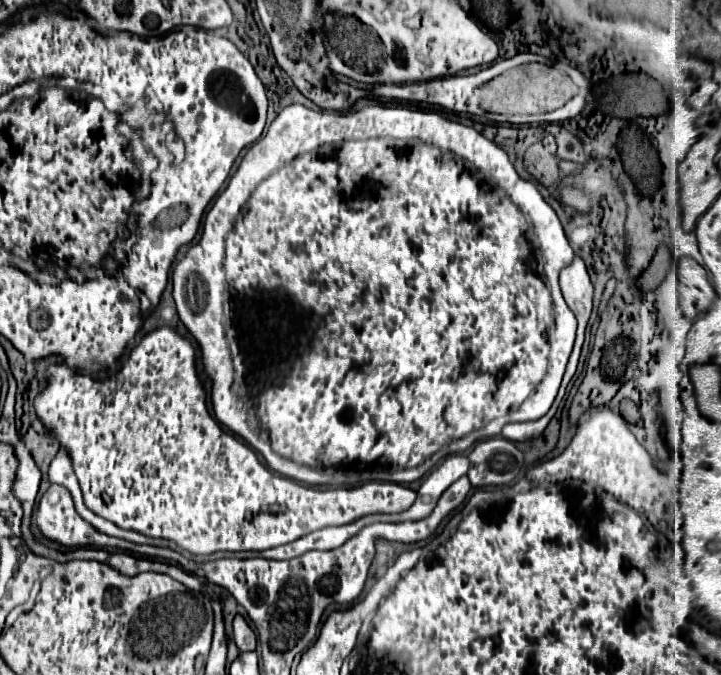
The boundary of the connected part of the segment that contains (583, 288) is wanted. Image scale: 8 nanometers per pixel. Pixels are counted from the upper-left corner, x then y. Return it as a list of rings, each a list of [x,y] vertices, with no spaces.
[[[575,256],[573,262],[569,266],[565,266],[565,270],[561,270],[561,290],[563,290],[565,302],[575,312],[577,322],[579,322],[575,348],[573,348],[573,354],[571,354],[567,370],[565,370],[565,380],[569,380],[569,378],[573,378],[577,364],[579,364],[579,354],[581,354],[581,346],[585,340],[585,326],[591,316],[591,300],[593,300],[593,284],[589,280],[585,262],[579,256]]]

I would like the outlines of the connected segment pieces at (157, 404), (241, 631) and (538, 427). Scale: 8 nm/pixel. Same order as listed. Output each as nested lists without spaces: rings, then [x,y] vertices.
[[[163,326],[157,328],[153,332],[149,332],[147,336],[143,336],[143,340],[139,340],[139,344],[131,350],[127,362],[115,373],[112,379],[105,382],[84,376],[77,372],[75,368],[67,366],[65,362],[59,364],[51,364],[49,366],[49,374],[47,374],[47,388],[35,398],[35,414],[37,418],[41,418],[41,424],[45,426],[45,432],[55,438],[59,442],[61,448],[65,448],[71,456],[73,462],[73,470],[77,474],[77,480],[81,484],[83,490],[83,500],[85,506],[95,512],[97,516],[113,522],[115,526],[123,528],[123,530],[135,530],[139,534],[145,534],[149,538],[165,538],[171,542],[177,542],[183,550],[191,552],[191,554],[213,554],[219,550],[231,550],[231,552],[239,552],[239,550],[267,550],[267,548],[275,548],[281,544],[289,544],[309,532],[315,532],[319,528],[325,526],[341,526],[341,524],[349,524],[361,516],[367,514],[377,514],[377,512],[401,512],[407,510],[413,502],[415,502],[415,492],[403,484],[393,484],[393,482],[367,482],[363,486],[355,486],[355,488],[327,488],[327,490],[317,490],[317,488],[301,488],[299,482],[273,474],[269,468],[265,468],[257,454],[243,442],[243,444],[235,444],[235,436],[225,432],[221,428],[221,424],[211,418],[209,410],[207,410],[207,392],[203,386],[203,380],[199,376],[197,370],[197,344],[179,334],[179,330],[175,326]]]
[[[235,616],[235,620],[233,620],[233,640],[241,652],[255,650],[255,646],[257,646],[257,636],[249,628],[249,624],[245,622],[243,616]]]
[[[549,412],[545,414],[541,420],[535,420],[535,422],[521,422],[521,424],[507,424],[503,428],[503,436],[511,442],[523,442],[523,440],[531,440],[531,438],[537,438],[543,434],[545,426],[549,424],[549,420],[553,418],[555,412]]]

